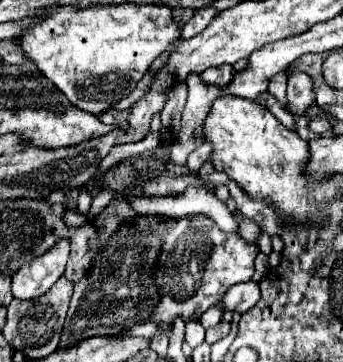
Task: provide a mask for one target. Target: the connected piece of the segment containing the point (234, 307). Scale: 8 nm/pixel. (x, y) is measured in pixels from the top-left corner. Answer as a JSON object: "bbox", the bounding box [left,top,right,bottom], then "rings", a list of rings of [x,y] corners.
{"bbox":[221,282,259,314],"rings":[[[245,282],[245,284],[235,284],[231,290],[225,292],[221,300],[221,308],[225,312],[235,312],[235,314],[245,314],[251,310],[259,300],[259,286],[255,282]]]}

